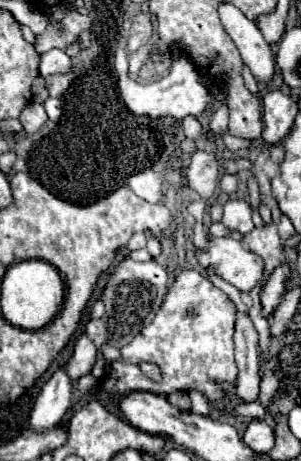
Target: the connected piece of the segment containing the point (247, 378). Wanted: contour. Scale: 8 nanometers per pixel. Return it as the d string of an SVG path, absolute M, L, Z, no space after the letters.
M236 312L236 332L234 332L234 346L236 346L236 364L238 364L238 378L236 378L236 396L244 402L254 402L258 398L258 384L260 384L260 358L258 358L258 332L248 314Z

